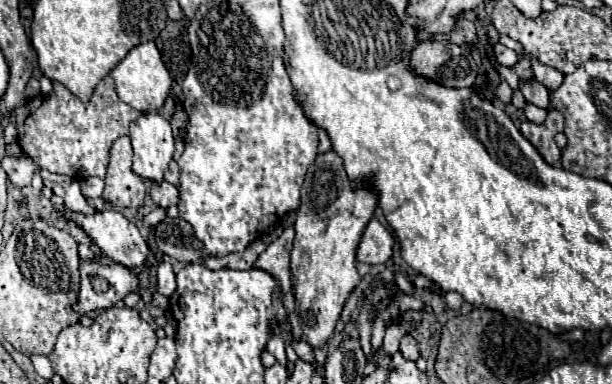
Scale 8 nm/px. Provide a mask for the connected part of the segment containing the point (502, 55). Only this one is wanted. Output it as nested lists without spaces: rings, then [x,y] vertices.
[[[499,41],[493,45],[493,51],[495,51],[495,59],[497,59],[497,63],[499,65],[503,65],[503,67],[513,67],[513,65],[517,65],[517,61],[519,61],[519,57],[517,57],[517,53],[513,51],[513,49],[507,49],[505,45],[501,45]]]

